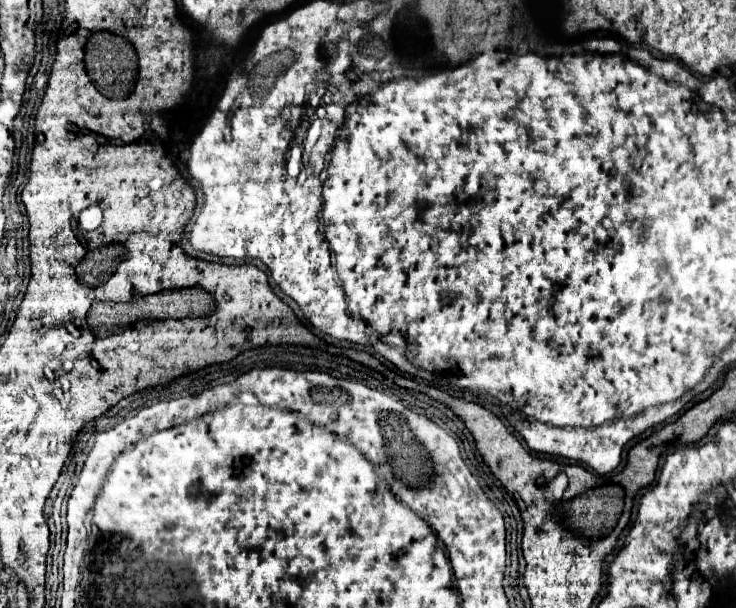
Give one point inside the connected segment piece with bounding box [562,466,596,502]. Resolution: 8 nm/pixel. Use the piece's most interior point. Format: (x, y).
(580, 480)

